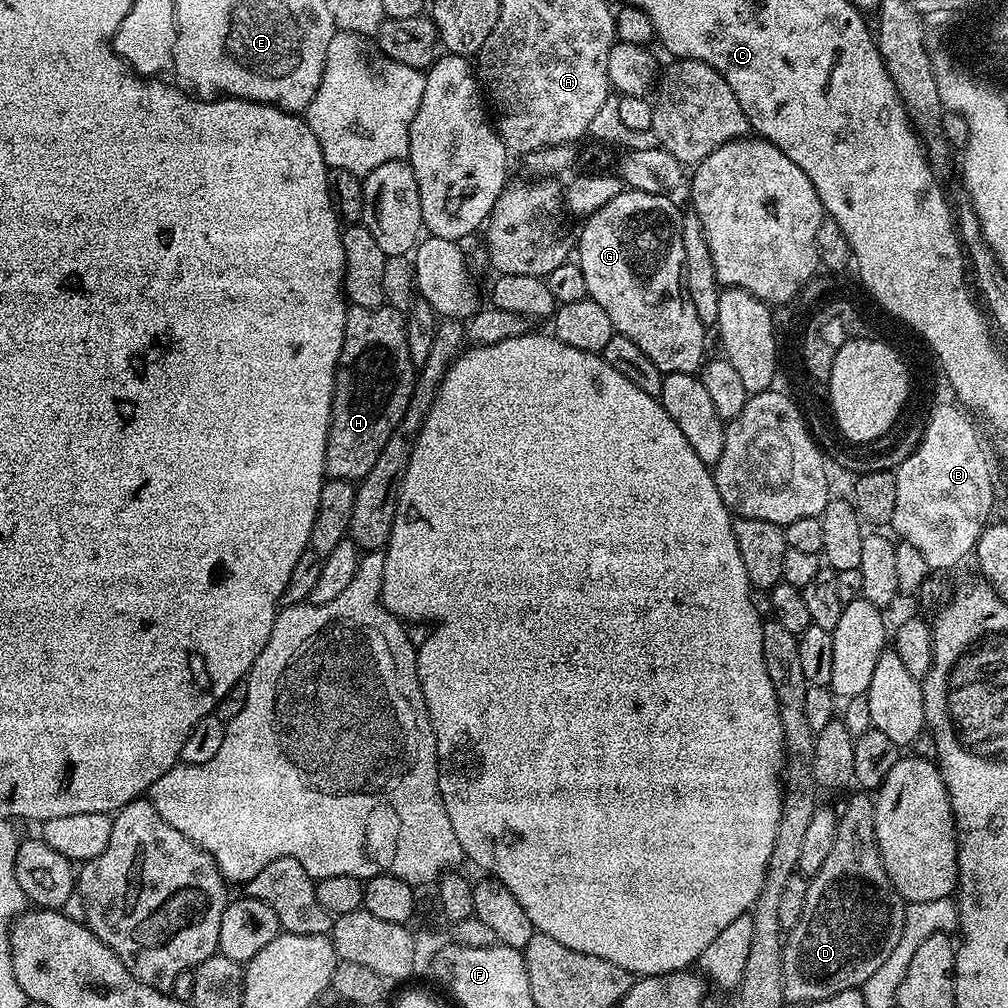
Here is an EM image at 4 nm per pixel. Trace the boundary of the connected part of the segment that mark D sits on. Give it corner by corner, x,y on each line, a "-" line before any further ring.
860,795
864,796
850,797
844,813
839,813
834,846
826,862
822,862
822,870
818,870
818,874
808,880
806,906
802,910
802,918
787,933
784,941
782,978
784,999
789,1005
810,1006
842,990
859,989
860,985
866,982
866,978
870,978
870,974
874,974
874,970
878,970
878,966
882,966
882,962
890,958
894,946
898,946
906,904
890,882
880,857
874,834
876,801
871,795

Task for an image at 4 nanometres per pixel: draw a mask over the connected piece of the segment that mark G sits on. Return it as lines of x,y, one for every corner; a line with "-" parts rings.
623,190
606,202
597,212
583,222
584,229
578,232
578,263
586,277
588,299
598,302
610,318
613,329
619,335
630,338
654,366
665,374
670,372
695,373
705,363
704,332
706,325
698,318
694,302
684,286
684,251
682,250
681,209
676,209
671,195
642,193

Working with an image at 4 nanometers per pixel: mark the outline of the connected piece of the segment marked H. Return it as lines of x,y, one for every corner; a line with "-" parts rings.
357,304
349,307
344,341
340,347
340,360
336,363
332,421
326,442
324,471
331,479
359,482
366,474
370,474
374,462
378,462
378,454
382,454
382,446
386,446
390,434
394,434
394,426
402,422
402,414
406,414
417,374
417,369
410,362
410,350
406,342
407,325
405,313
396,308
367,308

